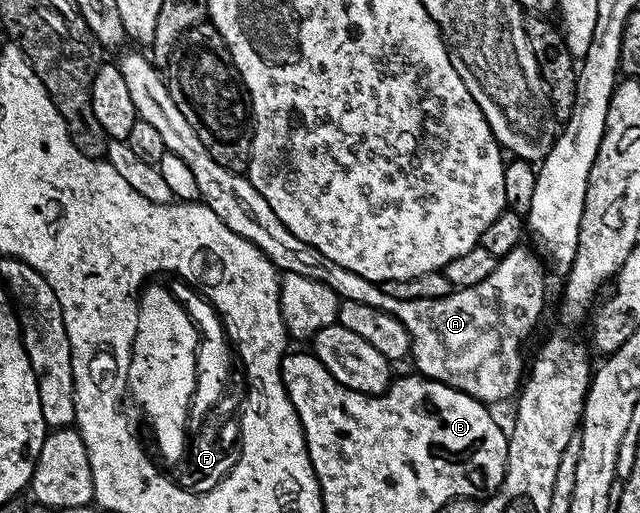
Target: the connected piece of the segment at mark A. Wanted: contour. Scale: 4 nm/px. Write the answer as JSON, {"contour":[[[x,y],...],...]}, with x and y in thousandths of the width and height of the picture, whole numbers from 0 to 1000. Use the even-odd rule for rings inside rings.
{"contour":[[[198,103],[183,119],[189,146],[195,146],[195,164],[202,168],[202,187],[208,193],[216,234],[233,240],[233,248],[241,248],[250,259],[252,273],[258,277],[261,296],[277,302],[277,310],[286,312],[294,322],[295,333],[302,333],[302,341],[308,347],[311,392],[327,402],[333,419],[339,419],[339,427],[345,427],[345,435],[352,435],[358,450],[377,458],[377,466],[389,466],[389,474],[400,478],[427,511],[431,524],[477,536],[477,544],[495,544],[495,552],[508,552],[508,559],[514,559],[538,587],[577,591],[577,598],[589,598],[619,618],[642,655],[641,702],[648,702],[648,712],[655,717],[650,721],[672,743],[695,747],[756,786],[792,780],[797,784],[809,768],[820,735],[817,663],[834,645],[836,632],[848,610],[848,593],[855,587],[856,534],[852,530],[845,501],[842,511],[841,497],[833,487],[823,485],[825,481],[795,489],[795,497],[778,503],[775,524],[761,544],[755,544],[744,558],[713,561],[700,579],[689,583],[639,583],[628,575],[616,579],[614,573],[603,571],[598,565],[603,561],[594,550],[570,544],[533,520],[533,513],[520,513],[520,505],[508,505],[508,497],[483,481],[483,474],[470,474],[470,466],[464,466],[464,458],[458,458],[458,450],[452,450],[452,442],[445,442],[445,435],[433,427],[427,404],[414,396],[414,380],[408,380],[408,372],[395,365],[388,345],[380,337],[366,337],[358,326],[339,318],[339,310],[327,302],[327,287],[320,287],[320,279],[314,279],[314,271],[308,265],[308,255],[302,255],[295,232],[289,232],[289,224],[283,224],[281,212],[277,211],[277,201],[270,201],[270,185],[261,175],[256,144],[250,136],[247,142],[241,135],[244,129],[238,113],[230,111],[222,111],[217,103]]]}

